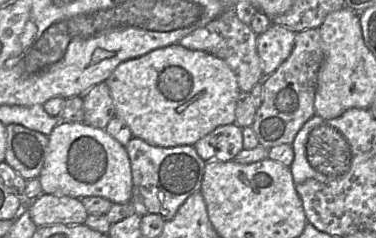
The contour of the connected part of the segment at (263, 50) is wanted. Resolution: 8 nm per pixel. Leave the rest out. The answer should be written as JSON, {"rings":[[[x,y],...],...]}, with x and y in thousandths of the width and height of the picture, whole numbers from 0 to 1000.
{"rings":[[[739,101],[684,147],[684,218],[702,328],[723,311],[774,227],[787,139]]]}

